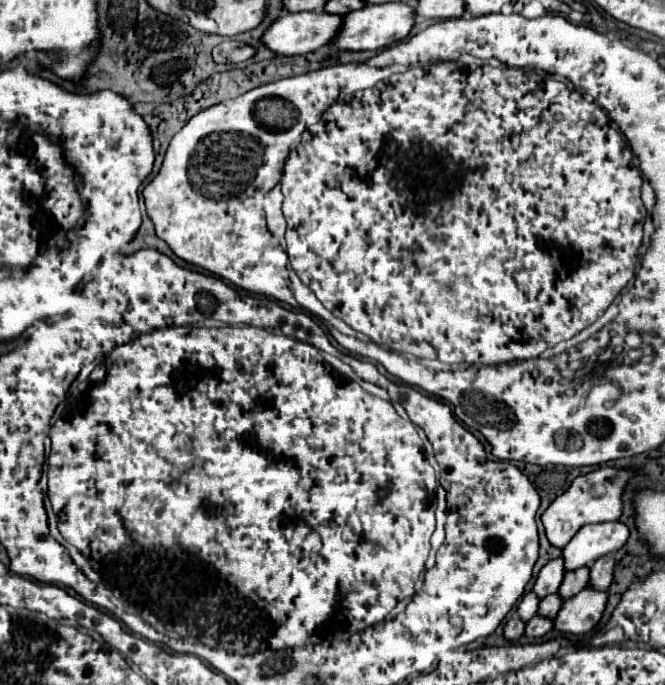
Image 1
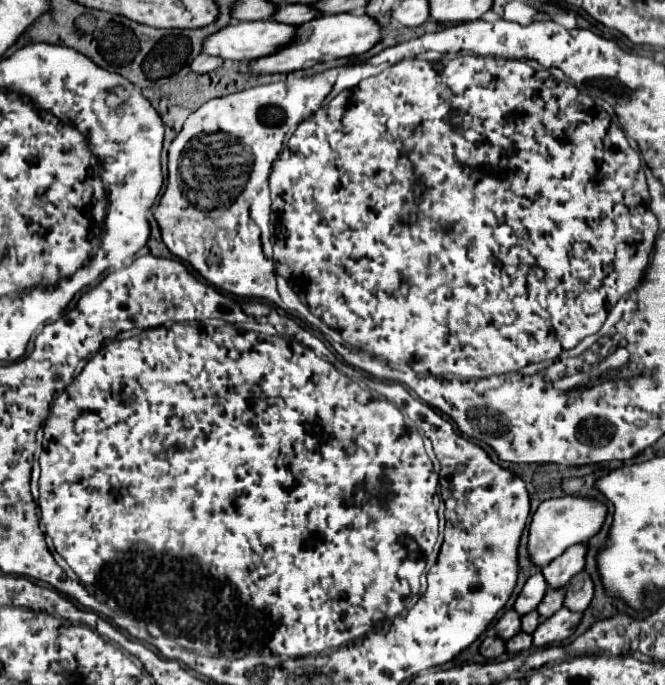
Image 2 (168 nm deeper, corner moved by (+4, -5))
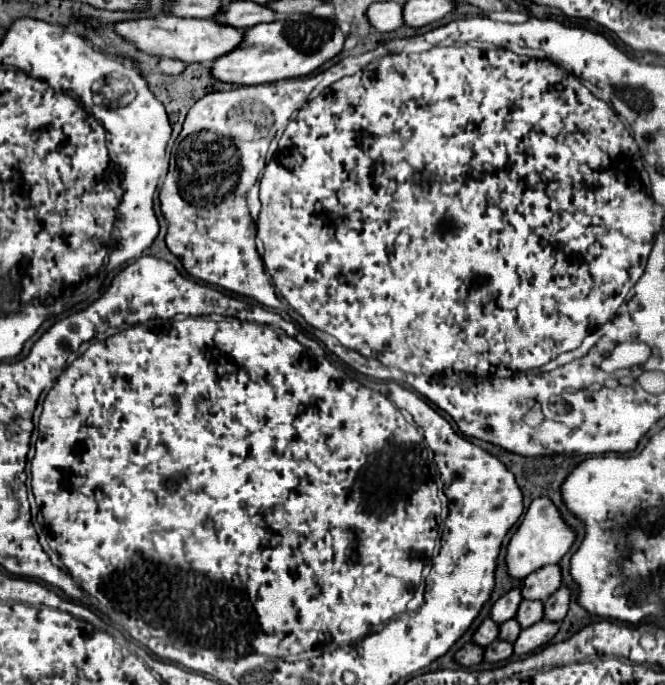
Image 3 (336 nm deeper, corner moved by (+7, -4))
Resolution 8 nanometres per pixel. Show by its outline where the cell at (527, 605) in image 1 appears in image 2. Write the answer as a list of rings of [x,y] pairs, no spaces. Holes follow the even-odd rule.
[[[514,609],[506,611],[494,625],[494,631],[496,631],[496,637],[508,641],[510,637],[514,637],[518,631],[520,631],[520,615],[514,613]]]

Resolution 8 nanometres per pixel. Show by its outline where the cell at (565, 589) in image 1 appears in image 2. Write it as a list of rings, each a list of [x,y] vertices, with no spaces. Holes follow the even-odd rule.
[[[548,589],[546,597],[542,599],[542,603],[538,603],[538,609],[536,609],[538,615],[540,615],[540,619],[544,621],[544,619],[552,617],[558,609],[562,609],[562,591]]]

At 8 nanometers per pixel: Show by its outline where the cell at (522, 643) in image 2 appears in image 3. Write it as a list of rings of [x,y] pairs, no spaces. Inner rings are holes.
[[[495,640],[485,648],[485,662],[501,662],[513,656],[513,644],[505,640]]]

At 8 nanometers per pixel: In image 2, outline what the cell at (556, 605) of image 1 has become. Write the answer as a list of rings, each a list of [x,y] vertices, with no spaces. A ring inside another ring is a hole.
[[[530,611],[526,615],[522,615],[522,631],[524,633],[534,633],[534,629],[538,627],[540,619],[538,619],[538,613],[536,611]]]

